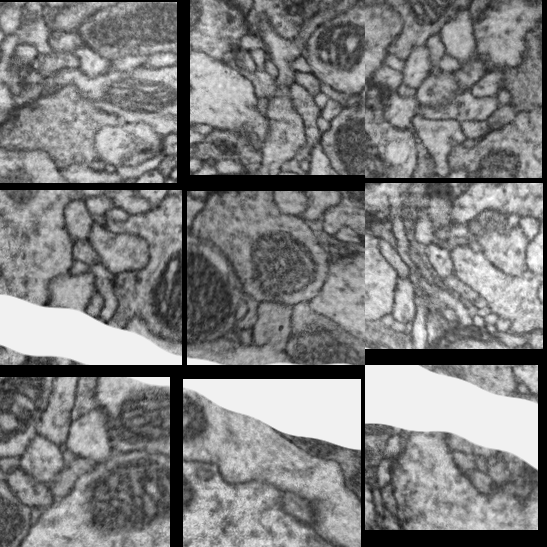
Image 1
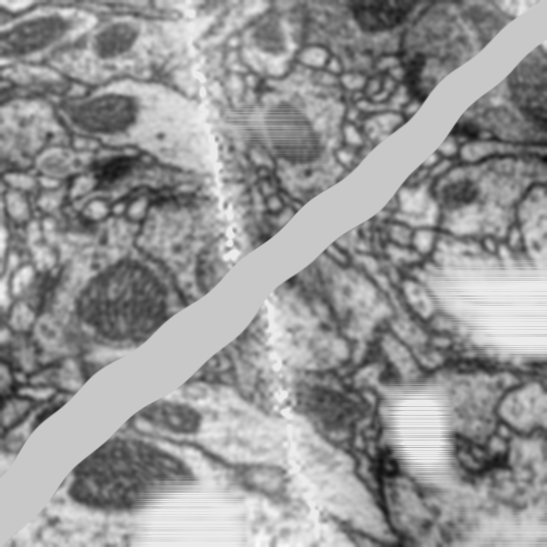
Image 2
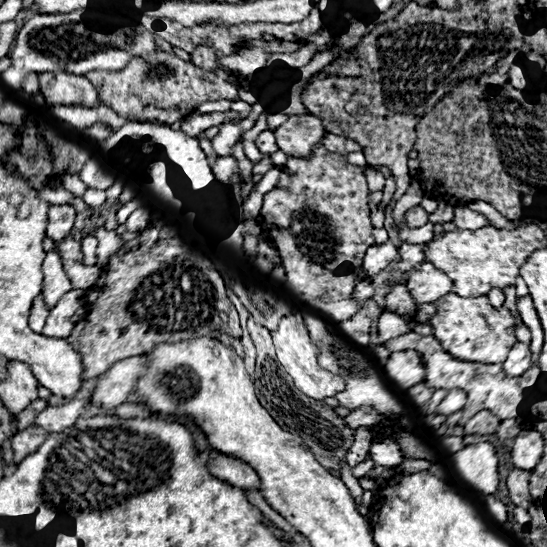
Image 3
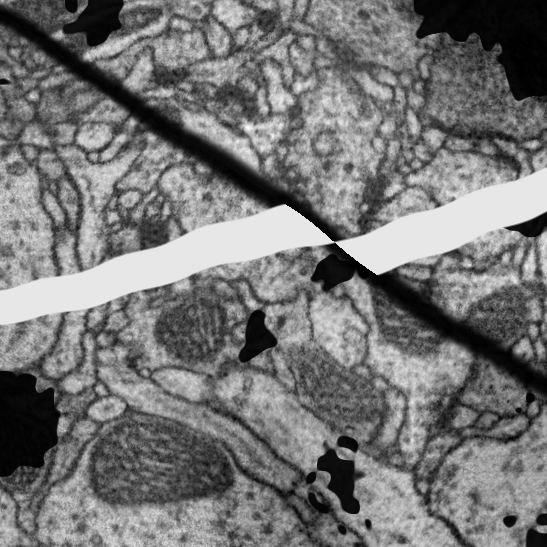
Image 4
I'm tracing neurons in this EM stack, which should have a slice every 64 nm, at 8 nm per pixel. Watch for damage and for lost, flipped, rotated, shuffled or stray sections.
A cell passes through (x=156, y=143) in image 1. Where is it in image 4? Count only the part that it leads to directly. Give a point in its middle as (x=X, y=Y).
(x=94, y=137)

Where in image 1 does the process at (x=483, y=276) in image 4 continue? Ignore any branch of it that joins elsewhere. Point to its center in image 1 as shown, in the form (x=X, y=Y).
(x=509, y=252)

